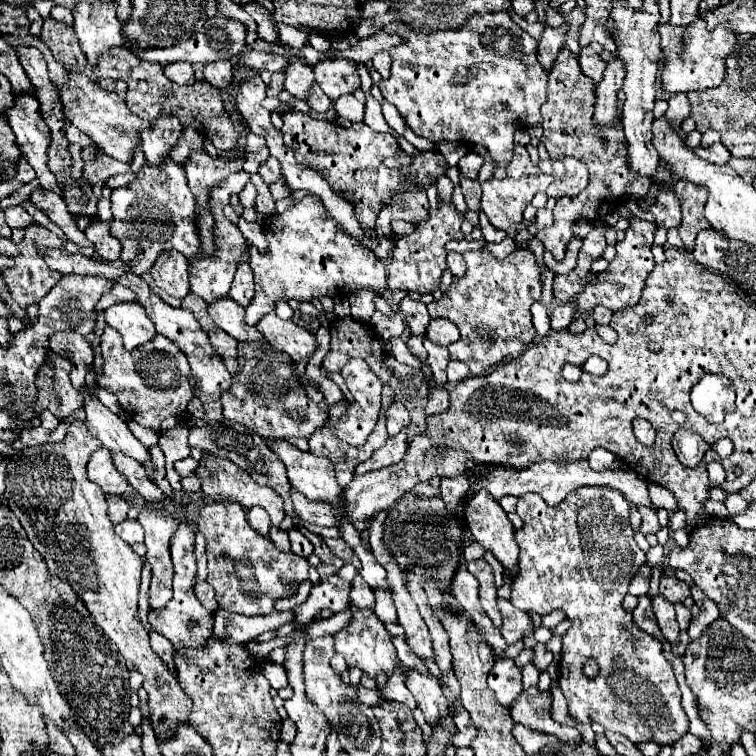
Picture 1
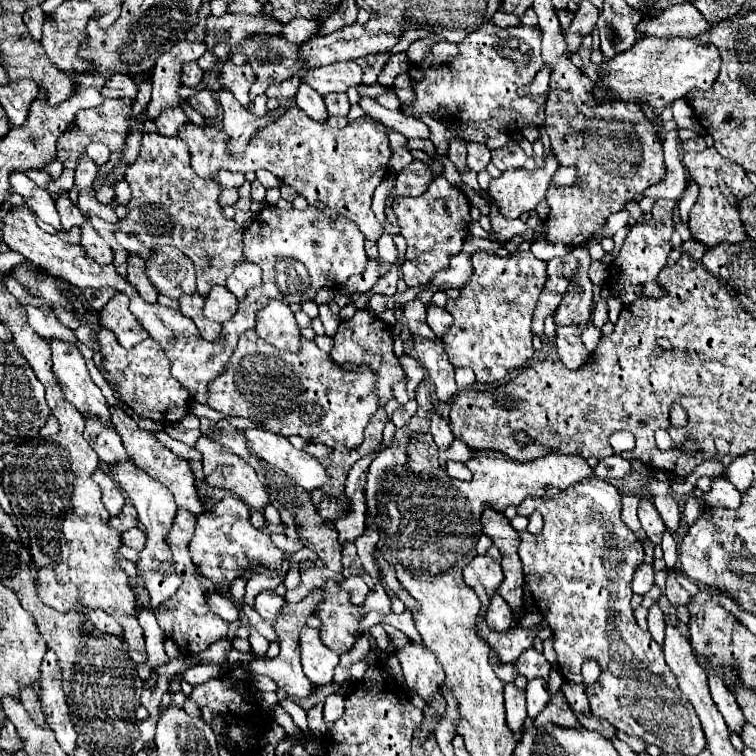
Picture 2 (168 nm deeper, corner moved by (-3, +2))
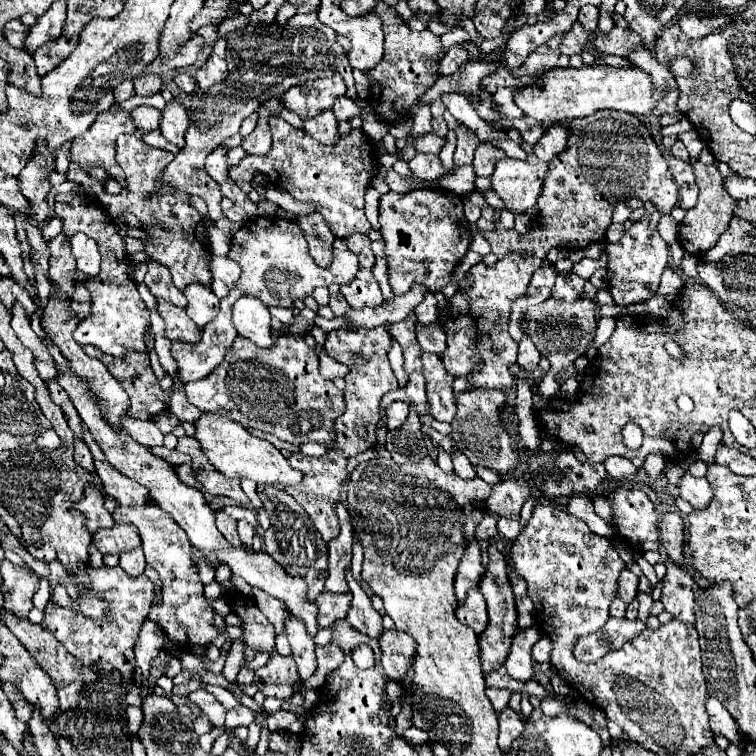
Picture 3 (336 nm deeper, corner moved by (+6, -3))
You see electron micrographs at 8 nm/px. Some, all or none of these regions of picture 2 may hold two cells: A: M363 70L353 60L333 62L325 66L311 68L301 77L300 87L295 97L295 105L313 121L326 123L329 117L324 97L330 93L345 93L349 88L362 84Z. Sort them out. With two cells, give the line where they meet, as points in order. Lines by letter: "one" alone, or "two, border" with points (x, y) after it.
A: two, border (301, 83), (307, 83), (323, 97)

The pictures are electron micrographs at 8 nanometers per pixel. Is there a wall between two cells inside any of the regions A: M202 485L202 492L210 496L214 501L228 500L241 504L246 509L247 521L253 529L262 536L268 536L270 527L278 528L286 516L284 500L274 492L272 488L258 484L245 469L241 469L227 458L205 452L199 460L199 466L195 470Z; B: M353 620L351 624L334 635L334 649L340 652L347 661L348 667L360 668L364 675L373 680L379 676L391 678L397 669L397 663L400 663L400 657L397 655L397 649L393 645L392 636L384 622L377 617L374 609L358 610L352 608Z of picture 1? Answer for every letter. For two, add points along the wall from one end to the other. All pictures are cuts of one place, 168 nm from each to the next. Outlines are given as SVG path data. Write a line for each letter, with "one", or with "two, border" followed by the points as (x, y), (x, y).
A: two, border (246, 509), (252, 505), (262, 507), (269, 516), (270, 526)
B: one

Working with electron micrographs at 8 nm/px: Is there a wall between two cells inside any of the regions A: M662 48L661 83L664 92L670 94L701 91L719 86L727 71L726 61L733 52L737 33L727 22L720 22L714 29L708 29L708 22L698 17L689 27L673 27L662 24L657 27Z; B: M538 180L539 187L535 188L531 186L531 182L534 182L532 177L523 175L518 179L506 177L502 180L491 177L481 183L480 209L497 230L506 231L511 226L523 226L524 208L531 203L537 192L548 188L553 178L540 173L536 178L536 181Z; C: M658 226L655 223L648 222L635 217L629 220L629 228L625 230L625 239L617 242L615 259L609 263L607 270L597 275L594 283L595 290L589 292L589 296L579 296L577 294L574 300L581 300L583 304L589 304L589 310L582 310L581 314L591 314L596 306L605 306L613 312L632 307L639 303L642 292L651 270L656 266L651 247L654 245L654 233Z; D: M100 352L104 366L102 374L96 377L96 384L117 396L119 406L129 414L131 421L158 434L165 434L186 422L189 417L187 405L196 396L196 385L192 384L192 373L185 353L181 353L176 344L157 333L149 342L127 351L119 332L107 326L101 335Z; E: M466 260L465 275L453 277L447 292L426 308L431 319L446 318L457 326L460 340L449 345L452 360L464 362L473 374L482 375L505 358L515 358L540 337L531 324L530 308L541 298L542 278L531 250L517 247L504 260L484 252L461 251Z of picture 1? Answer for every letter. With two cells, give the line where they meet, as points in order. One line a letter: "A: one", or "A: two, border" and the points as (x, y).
A: one
B: one
C: one
D: one
E: one

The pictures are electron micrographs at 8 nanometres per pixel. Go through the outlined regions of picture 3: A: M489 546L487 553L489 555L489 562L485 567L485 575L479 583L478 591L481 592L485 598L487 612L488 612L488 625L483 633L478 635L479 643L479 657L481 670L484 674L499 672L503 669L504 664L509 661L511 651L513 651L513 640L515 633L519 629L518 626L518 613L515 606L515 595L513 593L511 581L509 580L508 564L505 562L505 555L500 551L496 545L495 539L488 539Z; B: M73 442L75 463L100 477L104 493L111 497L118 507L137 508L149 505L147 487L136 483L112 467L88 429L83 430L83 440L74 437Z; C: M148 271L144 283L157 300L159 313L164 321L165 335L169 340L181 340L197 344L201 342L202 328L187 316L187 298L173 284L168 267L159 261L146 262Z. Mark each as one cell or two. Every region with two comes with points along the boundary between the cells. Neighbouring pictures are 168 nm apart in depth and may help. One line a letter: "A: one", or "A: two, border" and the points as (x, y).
A: one
B: two, border (83, 439), (92, 455), (94, 472)
C: two, border (156, 298), (161, 297), (176, 305), (185, 306)

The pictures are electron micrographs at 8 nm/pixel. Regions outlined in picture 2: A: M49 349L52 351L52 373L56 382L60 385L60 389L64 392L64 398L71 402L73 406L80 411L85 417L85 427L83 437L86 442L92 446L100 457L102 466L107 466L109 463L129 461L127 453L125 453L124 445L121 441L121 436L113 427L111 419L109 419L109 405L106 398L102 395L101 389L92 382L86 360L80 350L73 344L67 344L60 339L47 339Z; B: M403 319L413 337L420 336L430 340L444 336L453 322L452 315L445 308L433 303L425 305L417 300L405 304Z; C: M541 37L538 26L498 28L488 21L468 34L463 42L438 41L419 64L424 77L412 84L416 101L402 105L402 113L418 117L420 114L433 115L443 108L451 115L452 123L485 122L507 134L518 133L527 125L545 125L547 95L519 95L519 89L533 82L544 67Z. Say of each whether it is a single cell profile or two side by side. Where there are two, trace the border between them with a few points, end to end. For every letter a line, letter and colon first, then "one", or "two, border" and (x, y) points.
A: two, border (85, 417), (95, 415), (112, 427)
B: two, border (427, 305), (425, 321), (436, 336)
C: one

